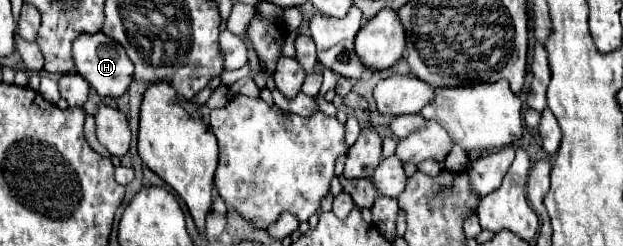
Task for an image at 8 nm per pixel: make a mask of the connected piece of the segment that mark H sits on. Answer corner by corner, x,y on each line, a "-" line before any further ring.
101,31
95,35
81,35
75,39
75,69
87,83
101,95
101,97
119,97
127,91
129,83
133,81
133,63
127,59
127,53
119,43
103,35

